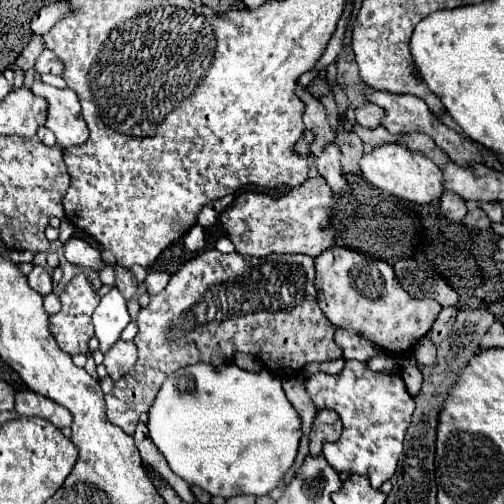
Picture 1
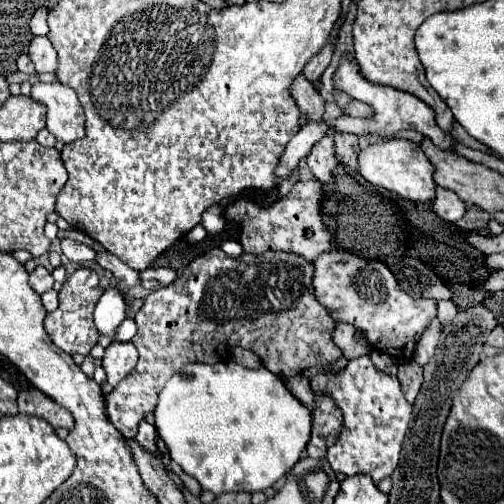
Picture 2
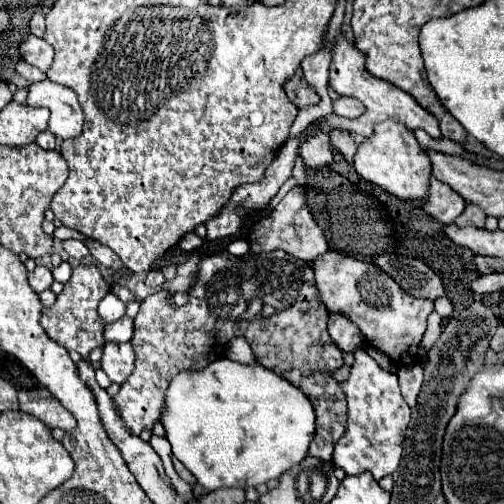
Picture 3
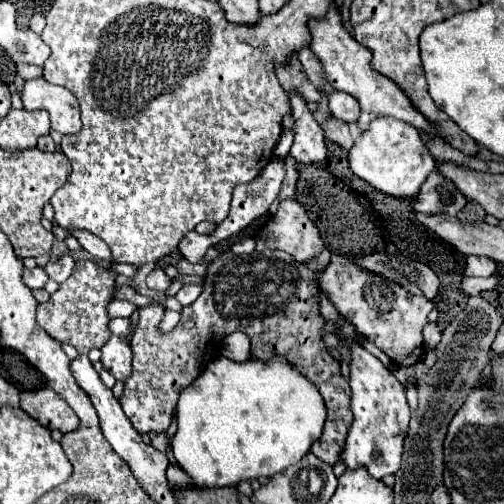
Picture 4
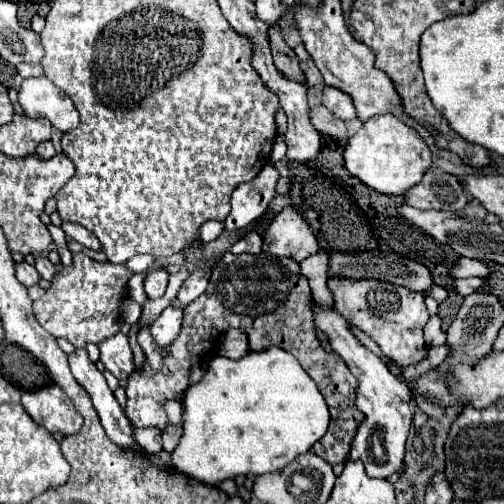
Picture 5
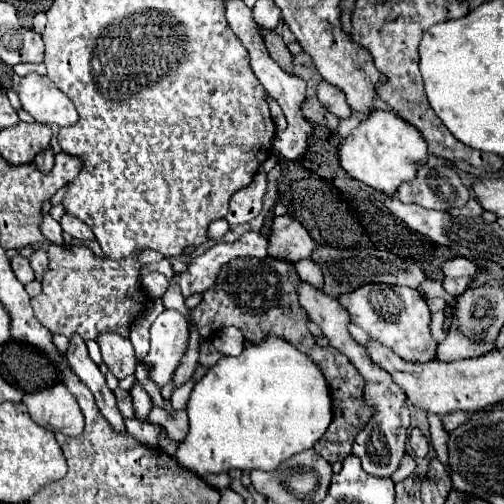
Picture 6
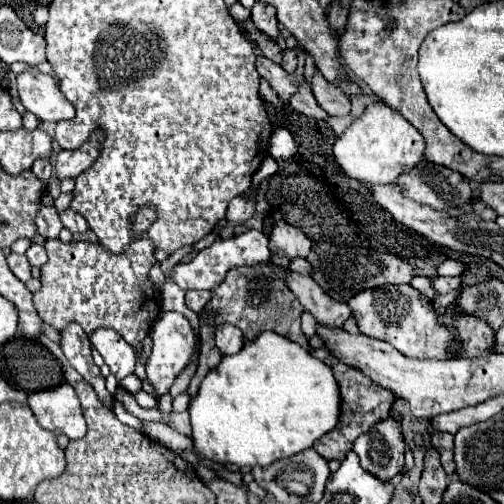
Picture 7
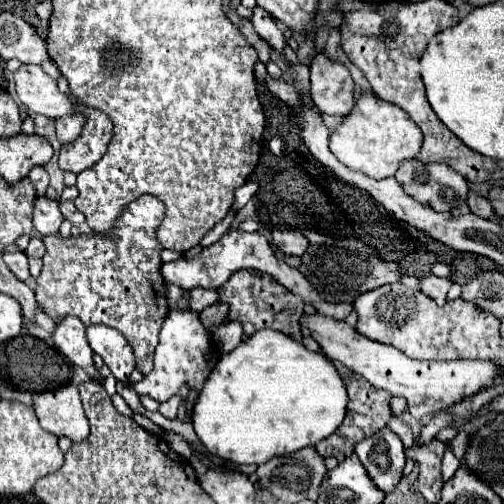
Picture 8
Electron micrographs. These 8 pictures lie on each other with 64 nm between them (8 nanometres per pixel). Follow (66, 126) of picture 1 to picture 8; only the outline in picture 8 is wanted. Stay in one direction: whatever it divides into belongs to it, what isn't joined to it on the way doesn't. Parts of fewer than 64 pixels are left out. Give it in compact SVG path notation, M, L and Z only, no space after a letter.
M22 66L14 74L14 80L18 98L30 112L42 114L50 120L74 114L70 98L58 90L56 80L48 76L40 66Z

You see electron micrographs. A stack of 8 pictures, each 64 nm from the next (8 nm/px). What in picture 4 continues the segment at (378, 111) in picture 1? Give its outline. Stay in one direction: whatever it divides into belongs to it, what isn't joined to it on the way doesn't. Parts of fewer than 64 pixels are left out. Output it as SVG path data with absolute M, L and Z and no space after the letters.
M332 92L328 96L328 108L334 118L344 122L356 122L360 116L360 104L356 98L344 94L344 92Z

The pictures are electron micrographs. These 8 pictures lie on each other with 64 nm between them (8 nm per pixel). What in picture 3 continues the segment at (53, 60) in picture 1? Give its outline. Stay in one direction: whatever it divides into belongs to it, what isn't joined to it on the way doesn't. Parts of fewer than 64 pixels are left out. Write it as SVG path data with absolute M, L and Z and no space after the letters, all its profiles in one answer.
M28 36L28 38L22 42L20 52L22 52L22 58L24 58L26 62L34 64L34 66L40 68L42 72L46 72L46 70L52 66L54 48L52 48L44 38Z

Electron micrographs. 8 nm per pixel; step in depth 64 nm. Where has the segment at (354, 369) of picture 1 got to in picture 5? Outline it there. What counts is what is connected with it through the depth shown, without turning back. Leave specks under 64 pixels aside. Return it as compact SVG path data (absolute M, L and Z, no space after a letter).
M316 306L316 326L324 334L328 334L332 348L344 358L350 372L358 380L356 408L364 414L364 420L360 422L352 438L348 460L362 460L366 466L366 474L372 478L388 478L390 474L398 472L402 466L404 444L412 424L412 412L410 412L412 392L388 370L388 366L376 354L372 354L368 348L358 344L356 336L350 332L348 322L338 312L320 310Z

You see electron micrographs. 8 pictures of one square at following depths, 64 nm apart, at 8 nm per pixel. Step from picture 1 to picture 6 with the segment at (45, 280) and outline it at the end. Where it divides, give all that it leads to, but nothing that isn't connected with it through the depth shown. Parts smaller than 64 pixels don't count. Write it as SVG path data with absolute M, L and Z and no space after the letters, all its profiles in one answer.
M14 256L10 262L12 262L12 270L14 270L16 278L18 278L24 286L34 280L34 270L32 270L28 258L24 258L24 256Z

